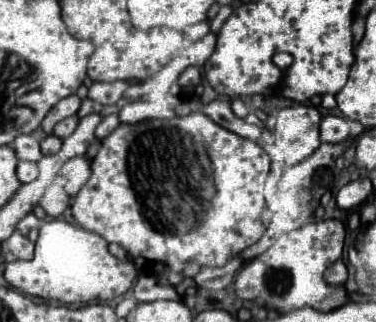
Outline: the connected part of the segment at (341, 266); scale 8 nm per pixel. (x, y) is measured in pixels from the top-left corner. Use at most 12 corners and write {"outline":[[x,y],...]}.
{"outline":[[337,260],[325,270],[325,282],[339,286],[347,280],[347,266]]}

